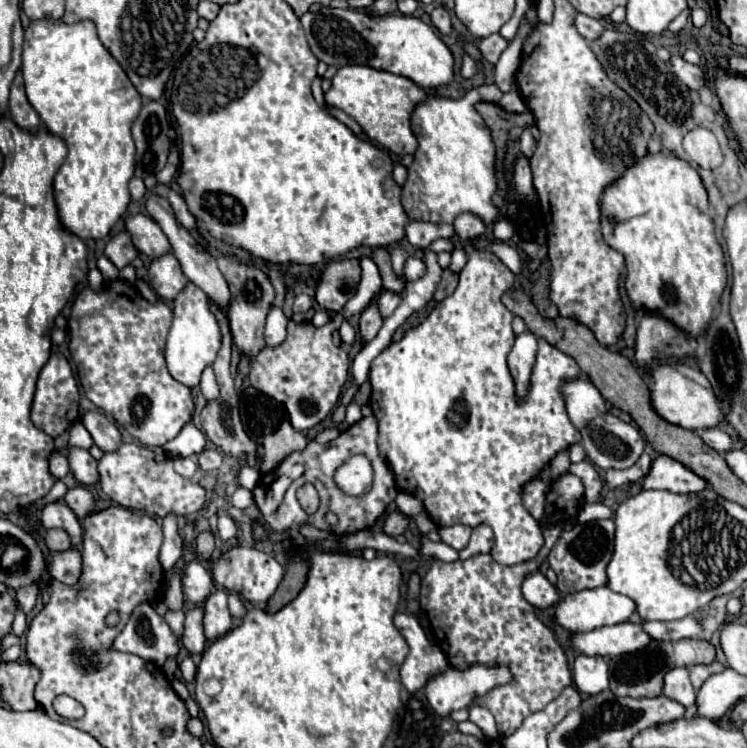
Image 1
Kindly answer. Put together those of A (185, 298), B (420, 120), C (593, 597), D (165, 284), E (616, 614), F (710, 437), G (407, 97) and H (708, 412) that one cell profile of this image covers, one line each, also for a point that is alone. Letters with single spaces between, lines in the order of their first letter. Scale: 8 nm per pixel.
A
B
C E
D
F
G
H

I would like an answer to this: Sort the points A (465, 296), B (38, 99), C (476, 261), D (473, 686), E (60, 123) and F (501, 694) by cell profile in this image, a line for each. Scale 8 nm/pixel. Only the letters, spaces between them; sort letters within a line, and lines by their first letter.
A C
B E
D
F

